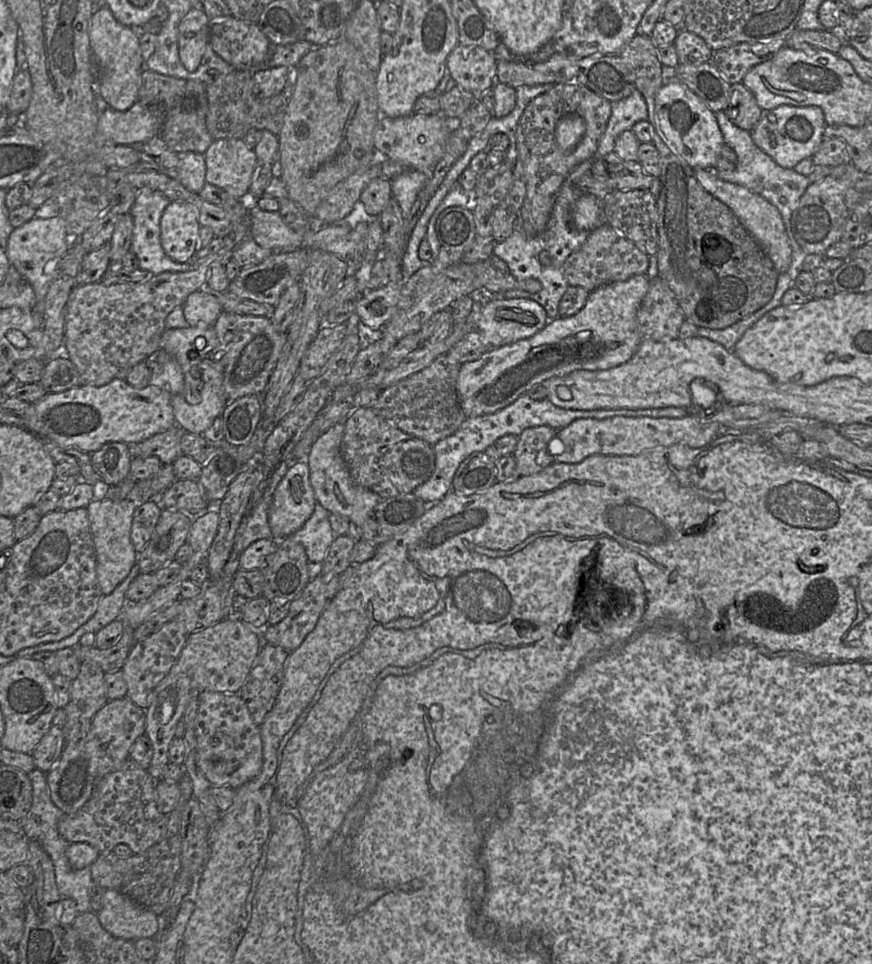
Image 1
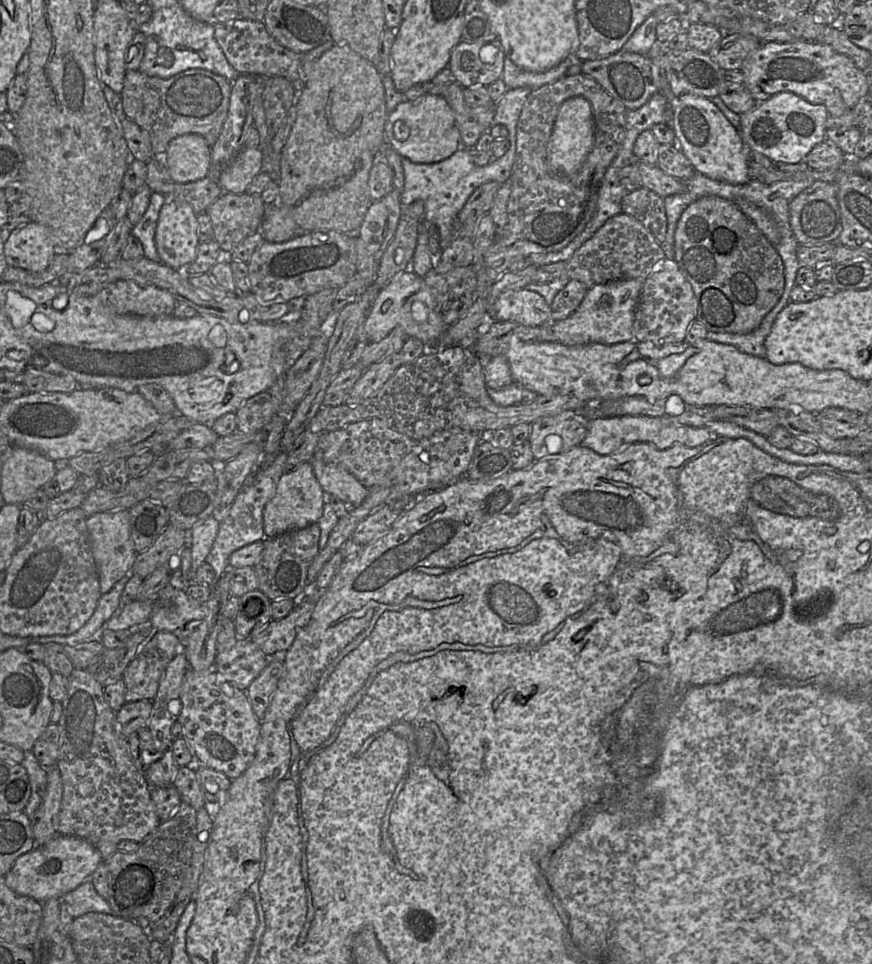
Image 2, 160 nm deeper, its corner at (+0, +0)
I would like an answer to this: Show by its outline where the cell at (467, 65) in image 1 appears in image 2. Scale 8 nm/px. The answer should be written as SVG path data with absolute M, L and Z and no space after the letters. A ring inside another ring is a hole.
M497 39L492 43L460 42L451 53L448 68L463 88L488 87L501 79L505 57Z

